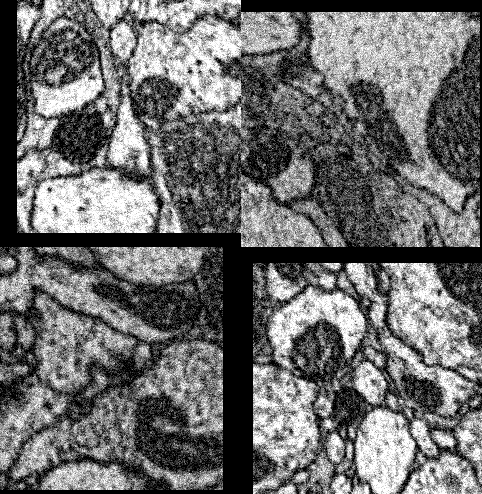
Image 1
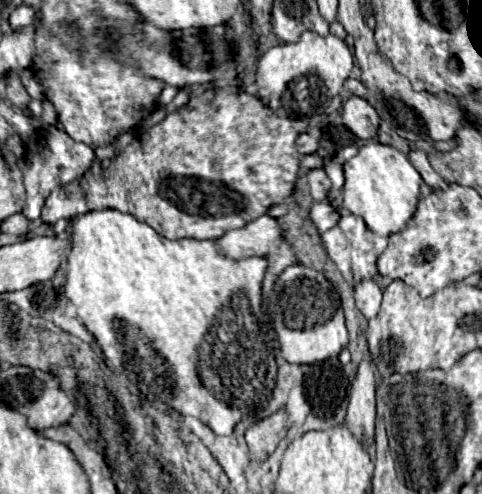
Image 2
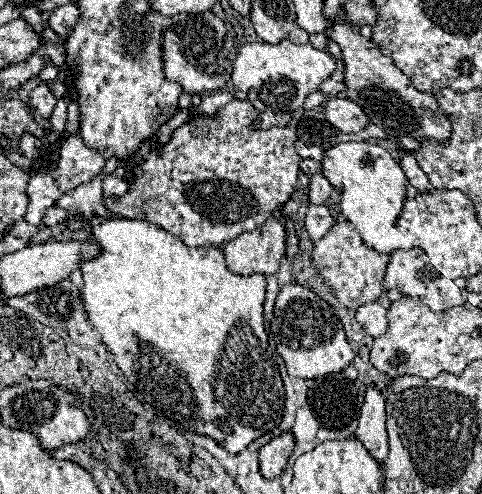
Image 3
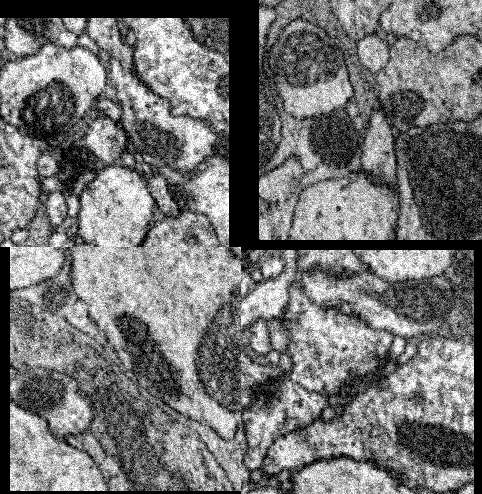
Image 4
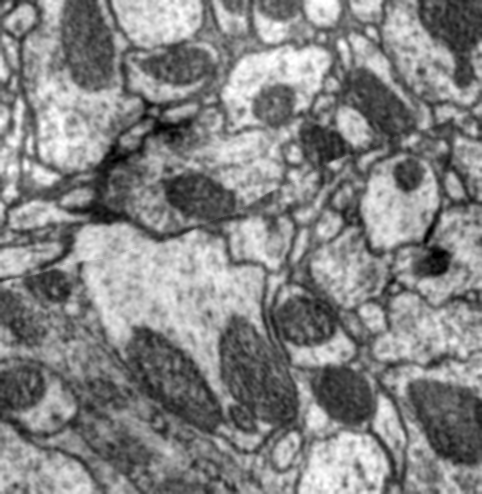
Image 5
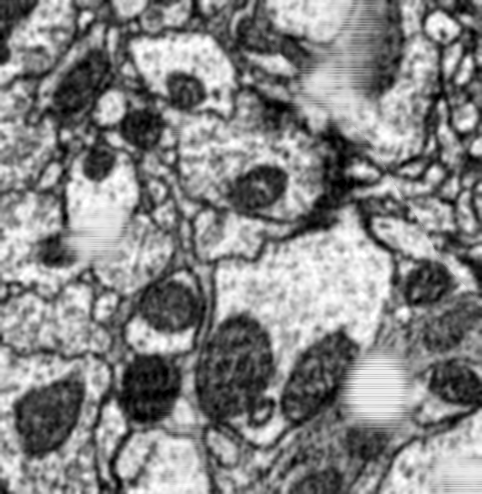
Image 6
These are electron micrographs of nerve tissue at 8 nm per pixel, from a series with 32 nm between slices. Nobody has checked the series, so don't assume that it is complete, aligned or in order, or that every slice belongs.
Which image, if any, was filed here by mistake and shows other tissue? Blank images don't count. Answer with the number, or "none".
none

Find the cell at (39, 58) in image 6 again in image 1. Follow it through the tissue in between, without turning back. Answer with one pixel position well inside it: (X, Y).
(452, 302)

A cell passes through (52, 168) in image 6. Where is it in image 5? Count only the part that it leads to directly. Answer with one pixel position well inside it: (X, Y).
(452, 183)

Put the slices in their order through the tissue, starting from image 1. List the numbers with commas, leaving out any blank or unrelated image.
1, 4, 2, 3, 5, 6

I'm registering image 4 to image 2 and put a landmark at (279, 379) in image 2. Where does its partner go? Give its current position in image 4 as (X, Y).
(285, 132)

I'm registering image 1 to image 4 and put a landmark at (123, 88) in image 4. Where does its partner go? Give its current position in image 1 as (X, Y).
(381, 335)

